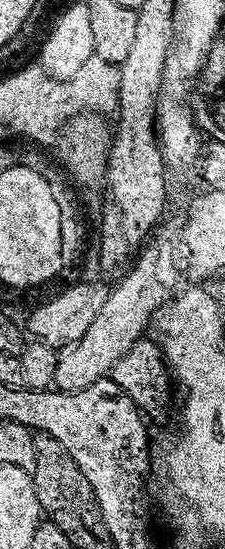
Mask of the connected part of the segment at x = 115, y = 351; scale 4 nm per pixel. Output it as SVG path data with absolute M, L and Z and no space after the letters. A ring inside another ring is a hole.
M170 239L149 245L137 254L136 263L134 261L131 264L132 269L118 287L109 292L104 305L91 322L89 331L60 355L54 373L54 384L59 390L81 391L94 381L105 378L112 364L122 354L130 351L138 339L143 338L152 315L154 317L173 298L172 288L180 279L178 247Z

